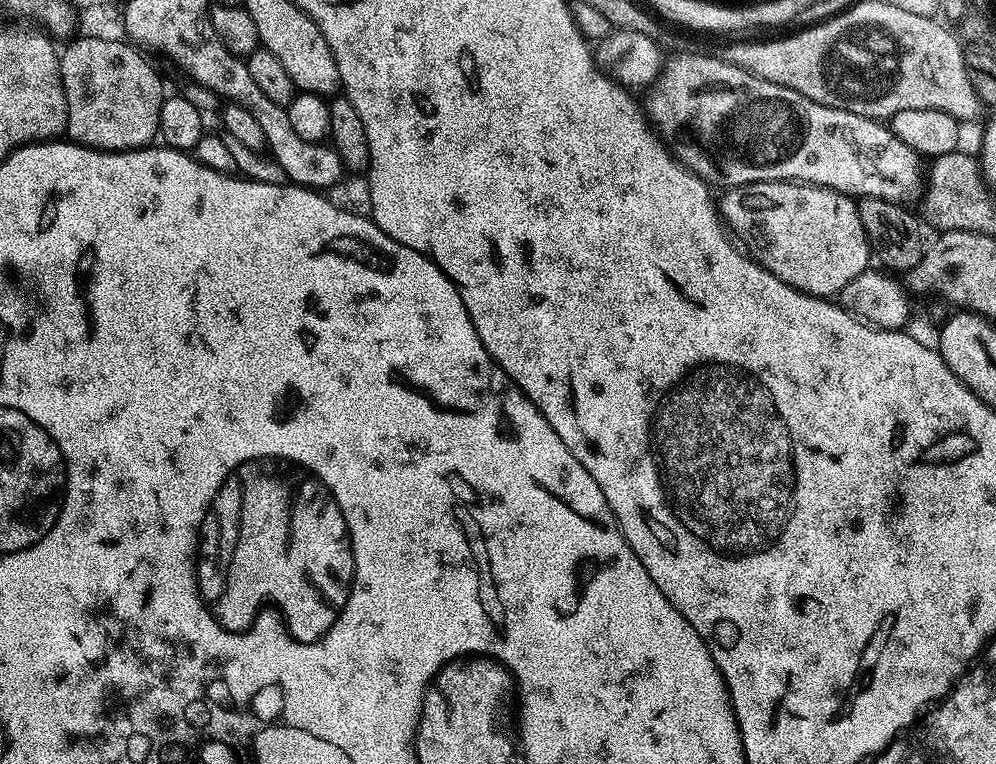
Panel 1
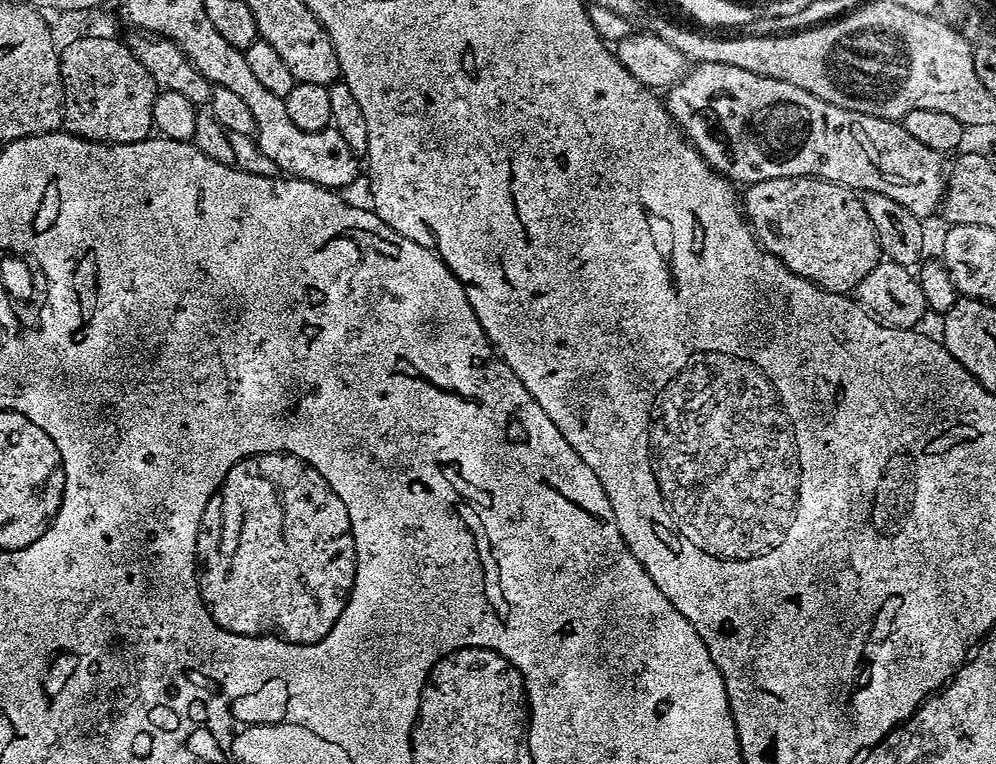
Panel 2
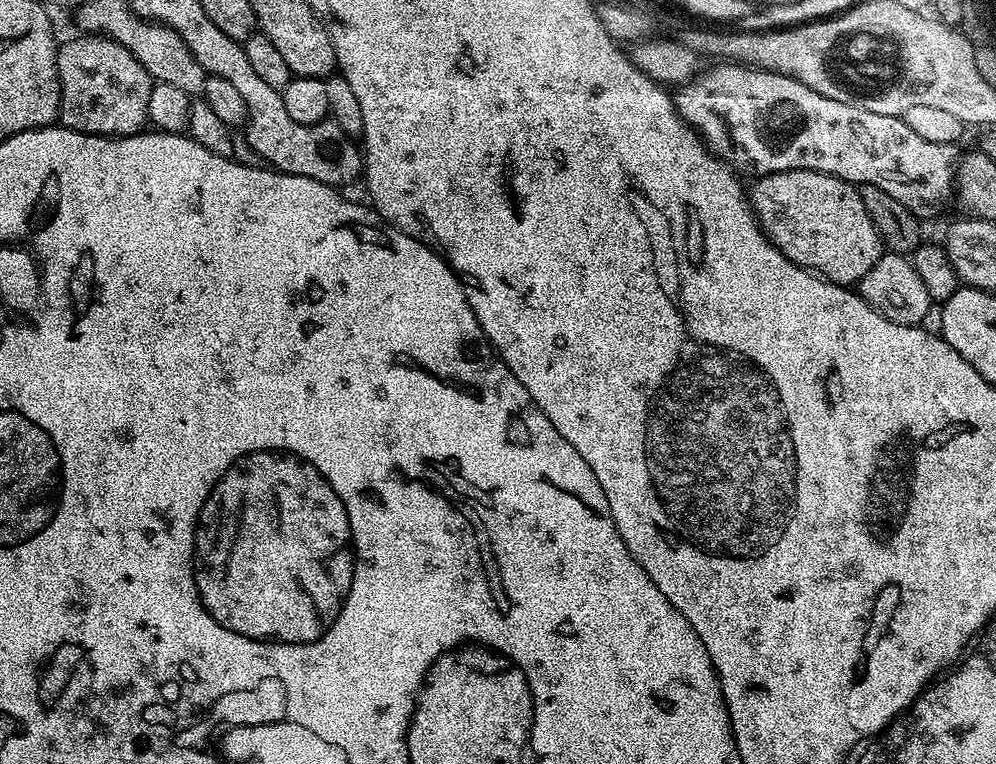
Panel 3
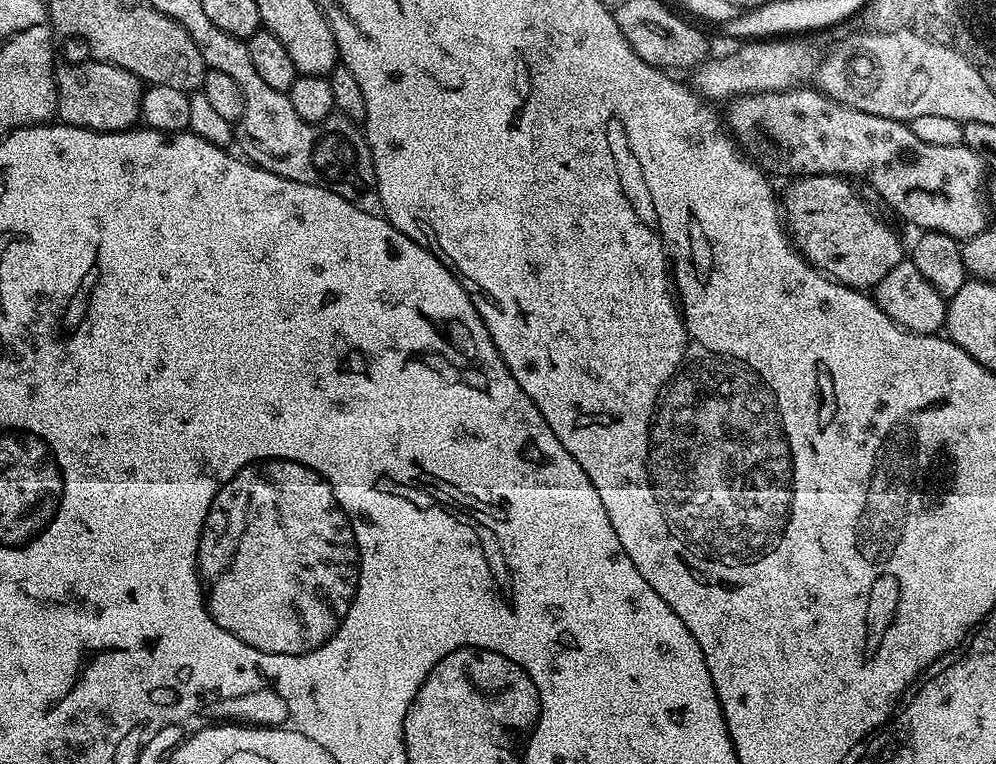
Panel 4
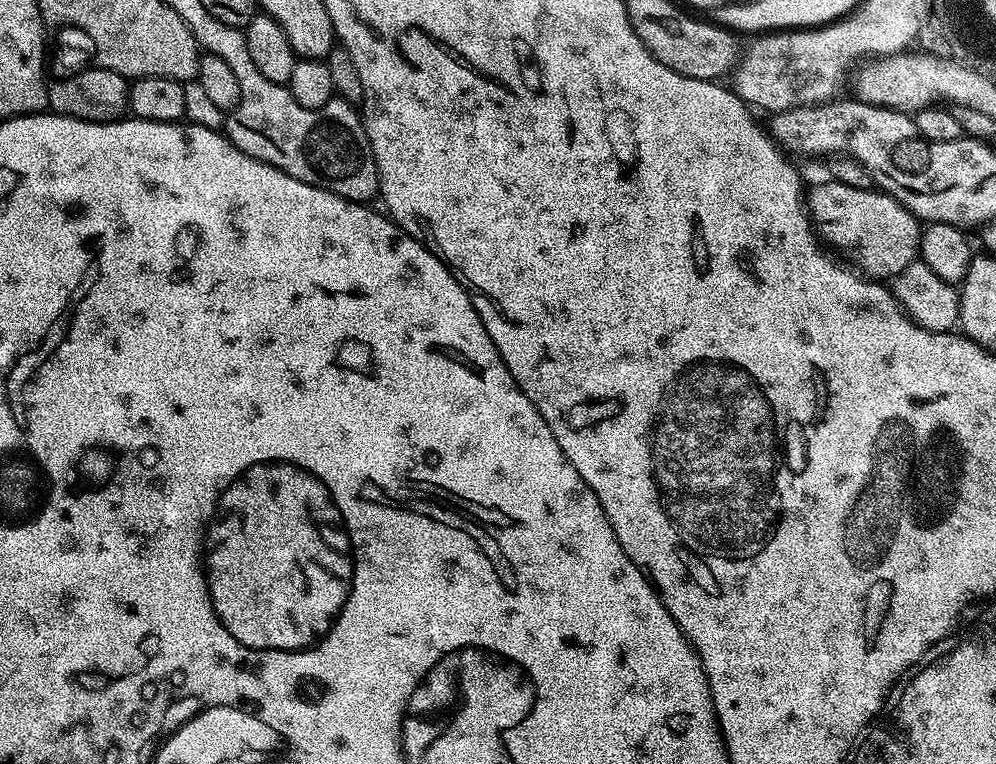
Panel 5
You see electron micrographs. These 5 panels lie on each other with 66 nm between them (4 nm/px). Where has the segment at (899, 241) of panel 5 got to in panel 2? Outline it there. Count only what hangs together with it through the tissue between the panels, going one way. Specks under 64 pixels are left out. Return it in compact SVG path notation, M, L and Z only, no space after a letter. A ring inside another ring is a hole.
M787 176L749 184L743 192L744 219L757 244L778 257L795 276L813 280L819 288L851 293L881 259L870 218L851 188L818 176Z

